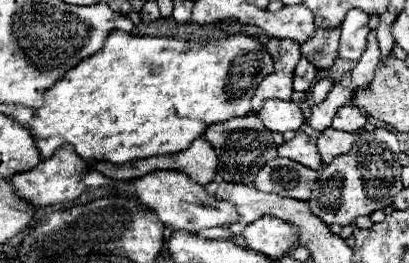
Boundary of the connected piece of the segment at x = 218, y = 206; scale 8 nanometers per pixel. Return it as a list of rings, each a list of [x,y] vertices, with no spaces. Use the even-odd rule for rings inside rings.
[[[154,171],[154,173],[148,173],[140,179],[136,179],[134,185],[136,185],[136,189],[130,195],[136,195],[144,205],[148,205],[152,211],[156,211],[156,215],[160,217],[160,221],[166,227],[196,233],[196,231],[200,231],[200,227],[226,227],[228,229],[234,221],[238,221],[238,211],[230,201],[216,199],[214,195],[210,195],[206,191],[204,185],[192,181],[192,177],[186,173]]]

